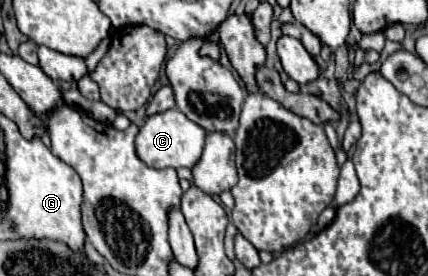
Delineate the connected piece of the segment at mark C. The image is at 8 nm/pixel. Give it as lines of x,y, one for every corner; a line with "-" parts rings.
168,109
164,113
146,117
144,125
136,135
136,155
154,169
166,169
166,167
192,169
202,155
204,137
206,137
206,131
194,121
190,121
180,109

